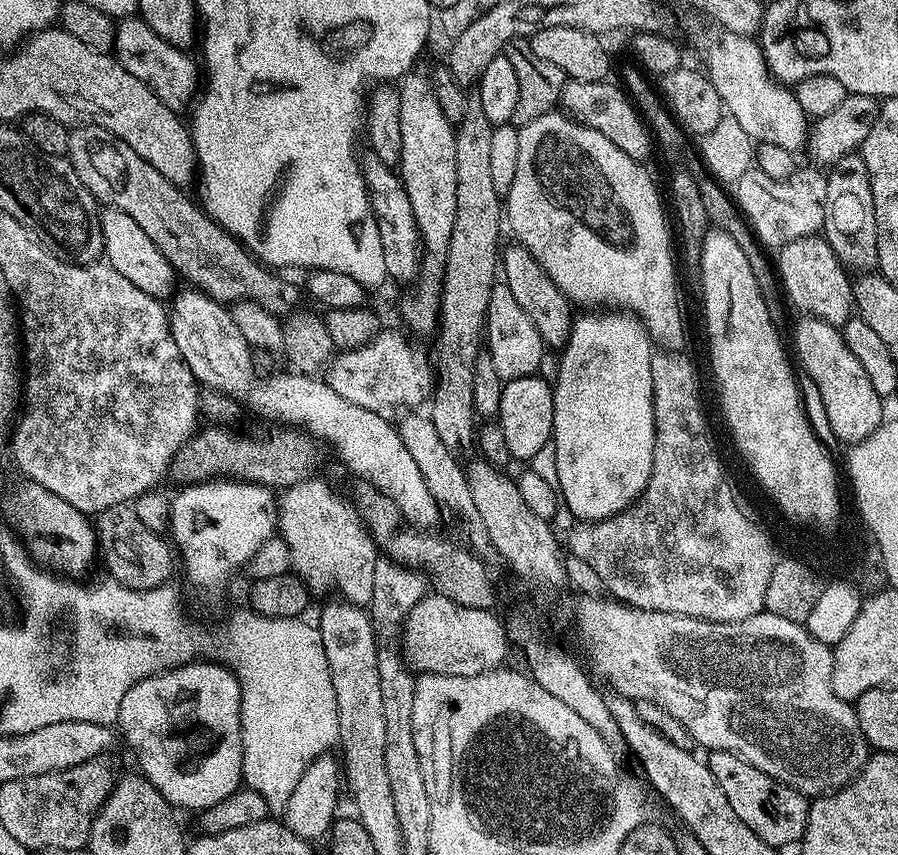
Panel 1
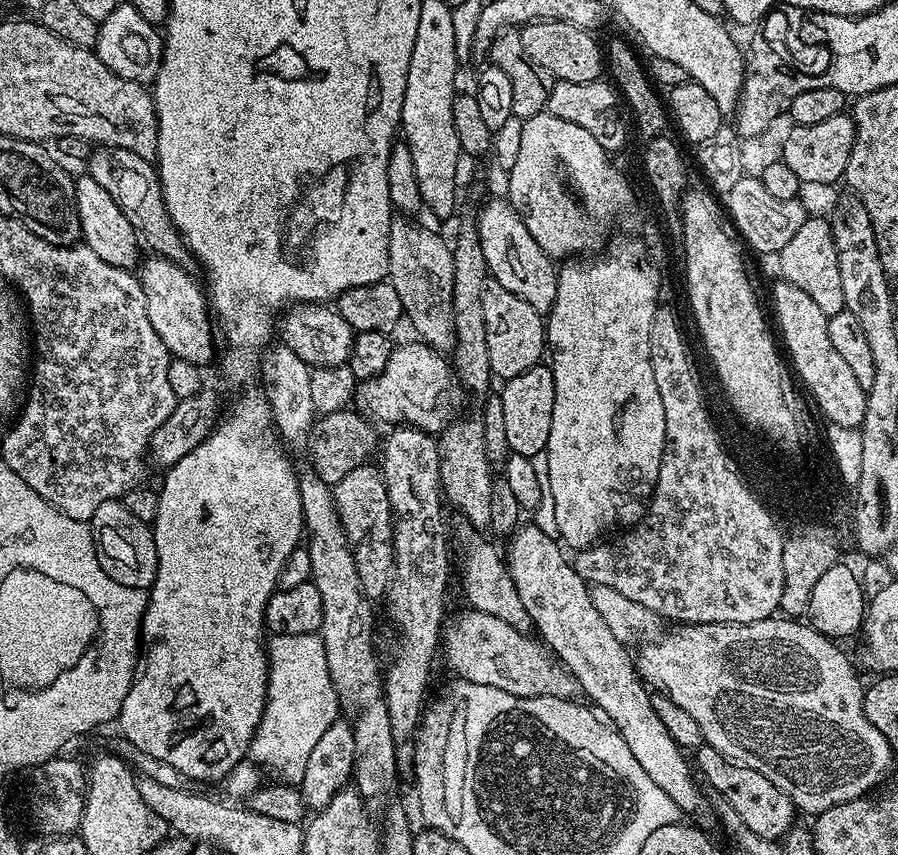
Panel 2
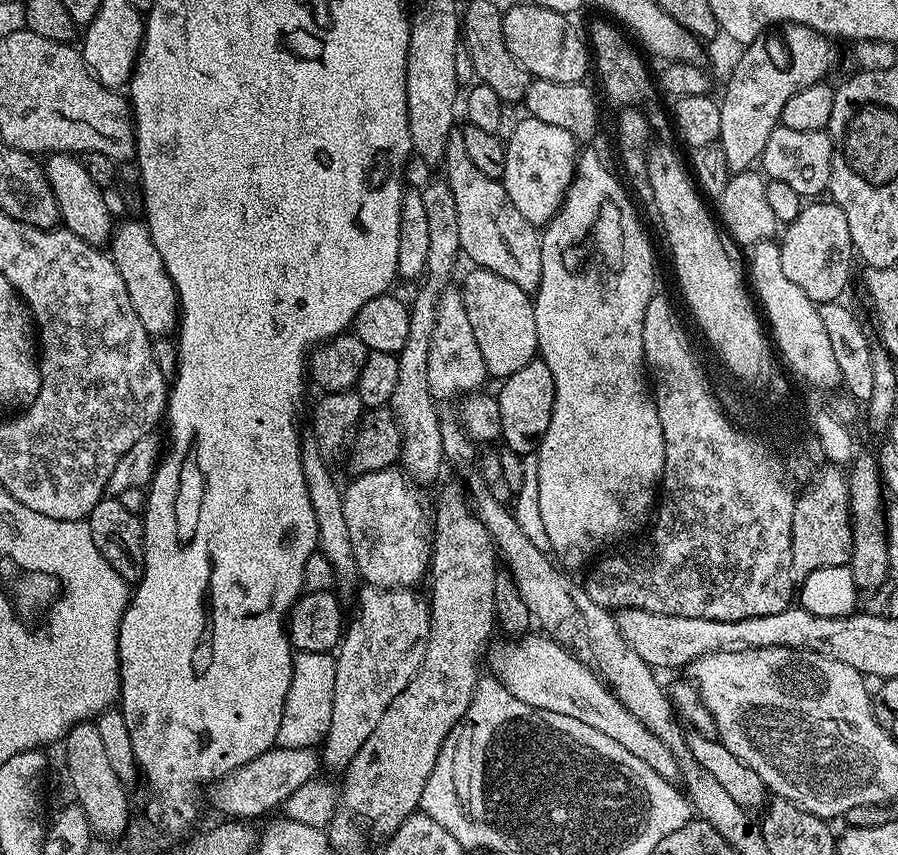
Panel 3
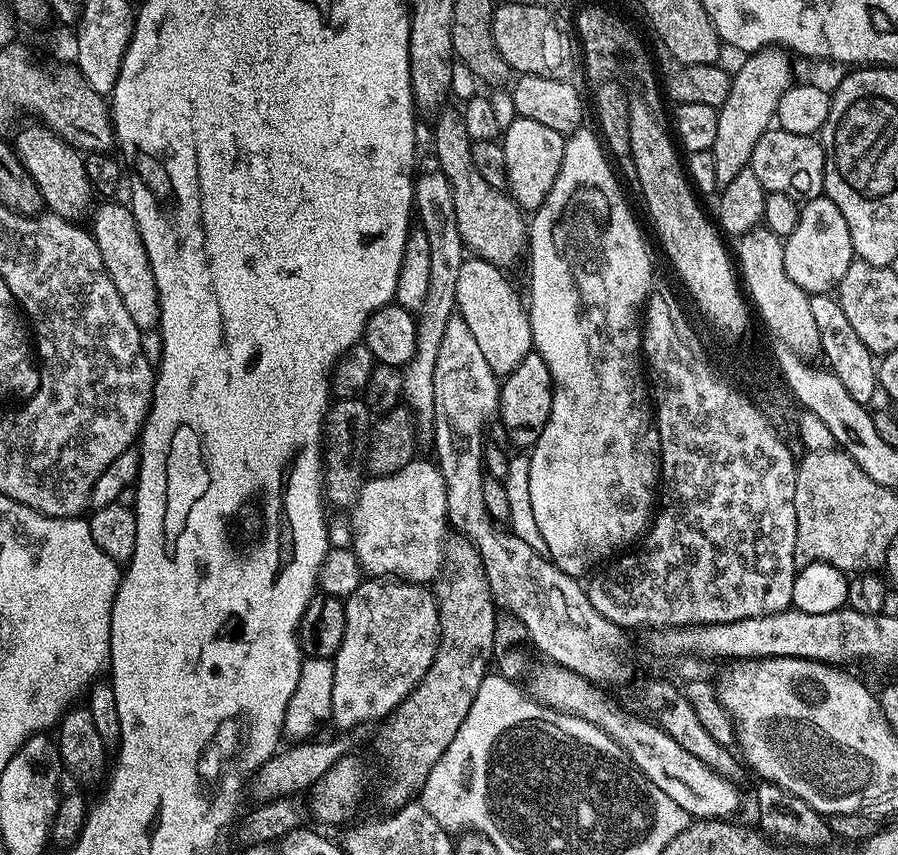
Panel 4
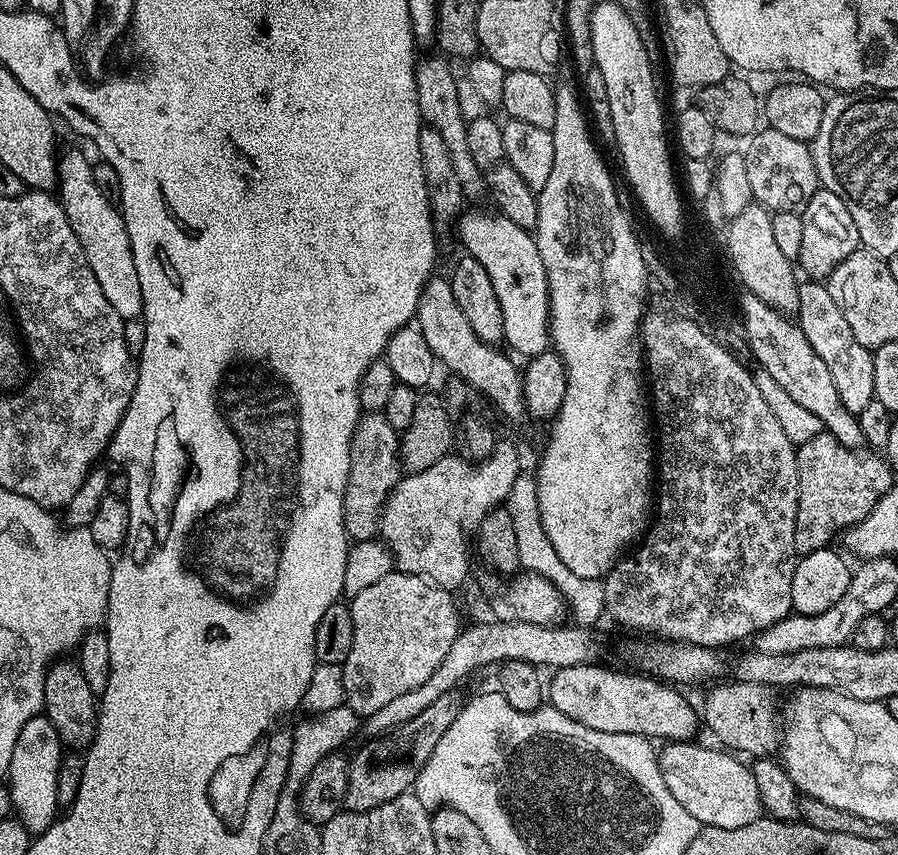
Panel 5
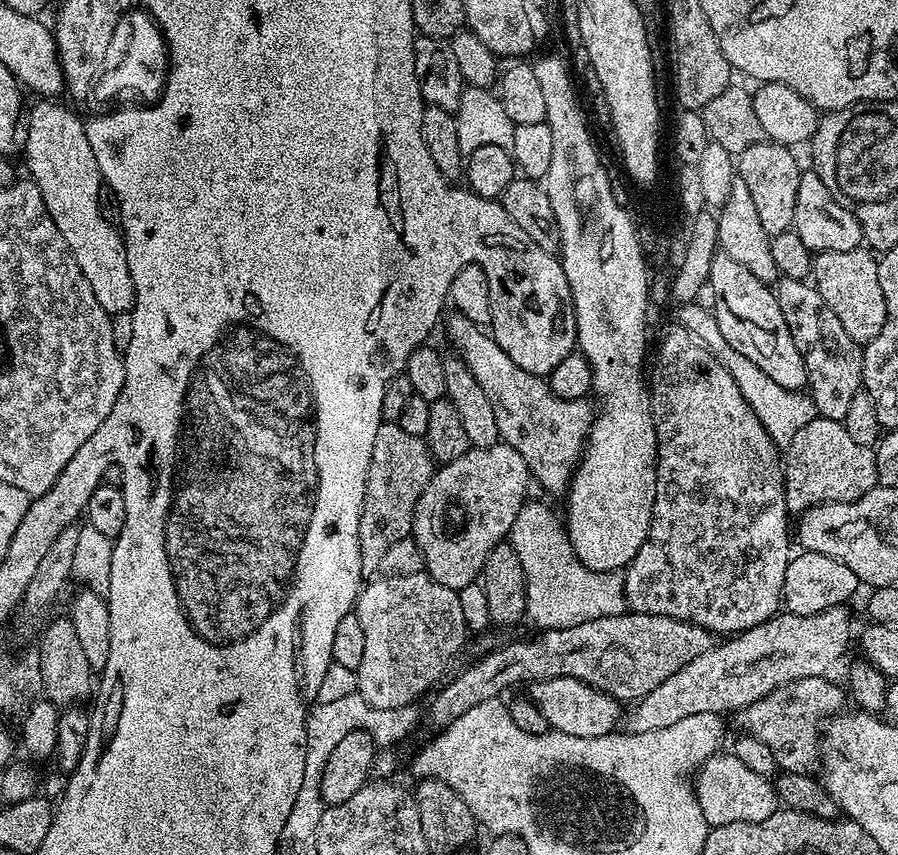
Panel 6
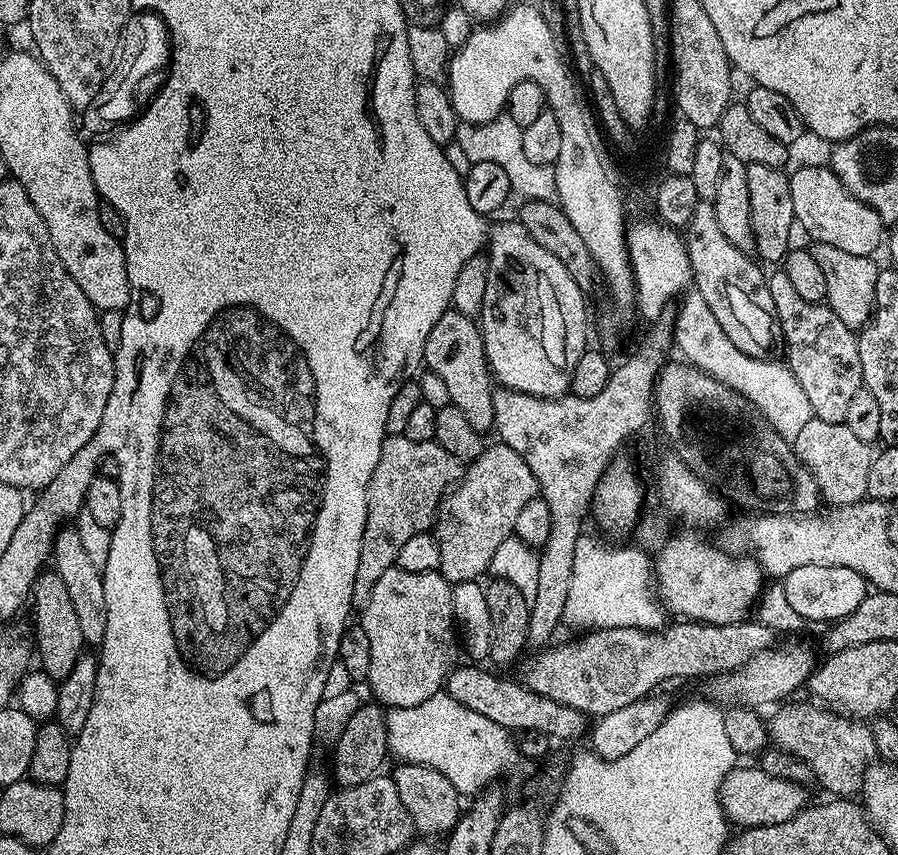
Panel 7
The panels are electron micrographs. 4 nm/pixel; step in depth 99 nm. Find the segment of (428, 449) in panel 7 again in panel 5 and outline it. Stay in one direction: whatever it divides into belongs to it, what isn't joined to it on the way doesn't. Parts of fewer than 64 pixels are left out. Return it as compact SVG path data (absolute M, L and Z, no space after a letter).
M364 412L352 435L350 474L344 491L344 525L353 541L373 539L380 531L380 513L402 478L400 436L383 412Z

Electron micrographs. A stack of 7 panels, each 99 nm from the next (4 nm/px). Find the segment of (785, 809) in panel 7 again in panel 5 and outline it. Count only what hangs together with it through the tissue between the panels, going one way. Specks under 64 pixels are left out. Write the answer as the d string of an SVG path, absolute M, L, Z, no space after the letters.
M668 742L659 749L662 782L666 782L666 790L670 790L679 804L706 828L738 830L738 826L750 826L750 822L761 819L758 782L754 782L751 767L731 751L696 743Z

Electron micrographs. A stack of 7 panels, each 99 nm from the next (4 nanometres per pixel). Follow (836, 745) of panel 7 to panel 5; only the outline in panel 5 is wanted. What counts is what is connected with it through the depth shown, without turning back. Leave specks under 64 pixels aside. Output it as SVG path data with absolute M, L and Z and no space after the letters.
M731 683L709 690L704 700L704 712L702 708L703 727L708 727L721 740L719 743L733 753L748 758L764 758L775 753L782 739L782 716L778 704L776 708L777 693L764 684Z

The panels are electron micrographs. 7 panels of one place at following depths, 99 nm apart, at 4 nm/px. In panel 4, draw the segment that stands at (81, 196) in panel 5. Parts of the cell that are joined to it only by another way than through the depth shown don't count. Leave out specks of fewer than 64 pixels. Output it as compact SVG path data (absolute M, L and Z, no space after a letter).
M104 202L96 213L93 211L90 231L96 239L98 254L102 254L102 262L106 266L106 274L110 274L110 282L114 282L114 290L122 297L122 306L130 313L130 318L140 329L155 329L160 319L160 303L158 290L154 282L154 274L150 270L150 258L146 258L146 246L142 246L142 234L138 234L138 226L134 222L134 214L127 203Z

